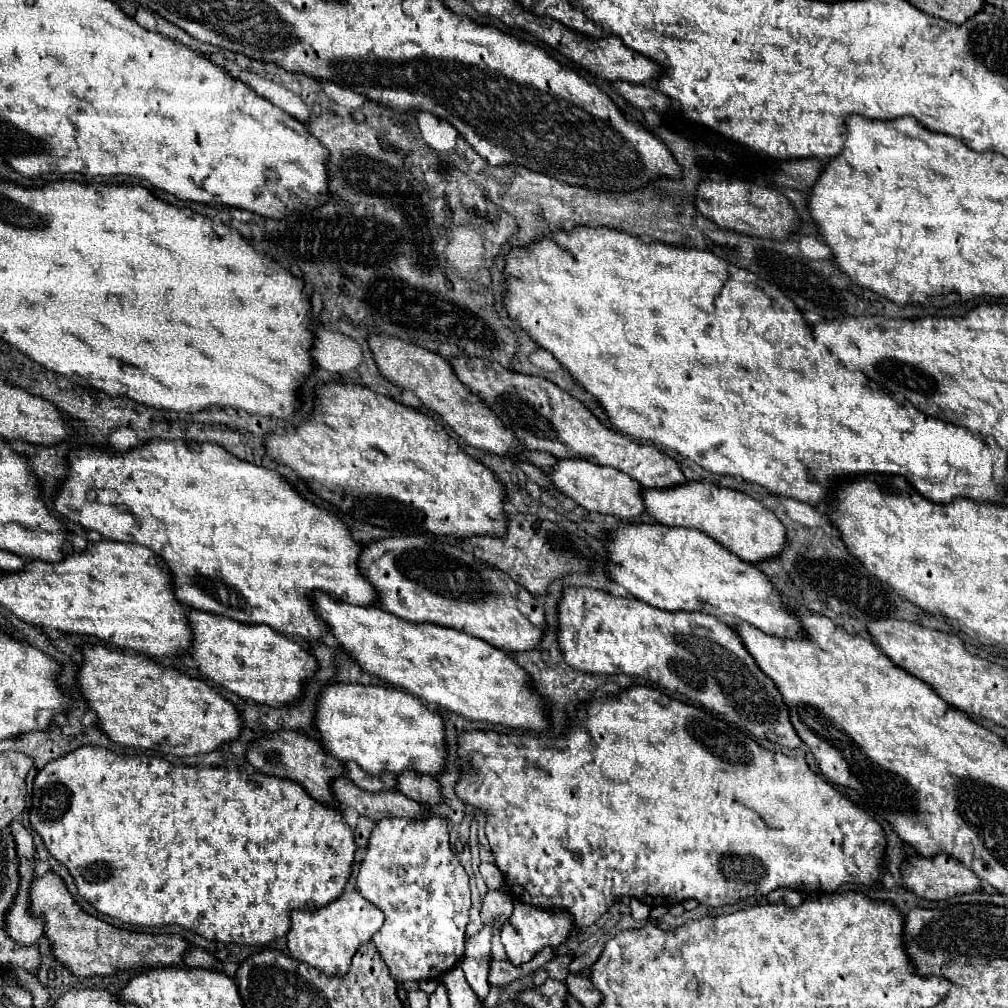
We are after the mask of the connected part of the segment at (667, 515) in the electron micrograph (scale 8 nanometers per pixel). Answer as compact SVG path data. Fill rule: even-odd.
M690 481L688 485L678 485L670 489L644 489L642 501L646 505L646 513L664 525L680 525L694 527L724 547L734 551L738 557L750 563L760 563L764 559L778 557L786 545L786 529L772 509L764 507L760 501L752 499L744 491L736 491L730 487L720 487L714 483Z

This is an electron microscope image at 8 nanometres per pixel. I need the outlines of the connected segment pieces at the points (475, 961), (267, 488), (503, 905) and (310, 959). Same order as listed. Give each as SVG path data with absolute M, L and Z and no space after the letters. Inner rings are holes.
M484 927L478 935L466 939L466 953L460 961L460 967L466 973L466 979L476 993L478 1001L484 1001L490 985L486 981L488 975L488 963L490 963L490 939L492 939L492 929Z
M154 439L148 445L136 447L130 453L122 453L122 455L112 455L112 453L92 449L92 447L74 449L68 459L70 459L70 475L64 481L60 493L54 499L54 509L60 515L64 515L66 519L70 519L74 523L80 523L86 529L98 531L100 535L104 535L108 539L122 541L122 543L138 543L138 545L144 545L144 547L152 549L154 553L158 553L166 561L166 565L170 567L174 587L176 587L176 597L192 609L216 613L216 615L222 615L222 617L230 617L230 619L246 623L246 625L260 625L260 623L270 625L272 629L276 629L282 635L302 637L306 641L318 641L330 629L314 613L312 597L314 597L316 591L330 593L330 595L338 597L340 601L346 601L350 605L362 605L362 607L376 605L376 601L378 601L378 591L358 571L358 555L362 553L364 545L352 537L348 525L340 517L336 517L334 513L328 513L326 509L320 509L314 503L300 497L298 491L290 485L290 481L284 475L280 475L278 471L258 467L254 463L238 459L216 443L190 443L190 441L168 441L168 439Z
M488 891L488 895L482 901L480 917L484 923L490 923L500 915L512 915L512 901L500 891Z
M344 891L338 899L328 903L318 911L292 911L292 927L286 935L290 957L304 961L326 975L344 975L350 969L350 961L358 947L372 939L372 935L382 927L382 913L370 905L358 891Z

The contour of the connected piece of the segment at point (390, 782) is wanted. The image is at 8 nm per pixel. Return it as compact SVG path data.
M346 763L348 769L348 779L352 779L358 787L366 789L366 791L388 791L388 789L396 789L398 777L386 773L386 777L374 777L370 773L366 773L360 765L354 763Z

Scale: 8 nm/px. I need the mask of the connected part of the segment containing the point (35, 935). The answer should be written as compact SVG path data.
M10 905L6 913L4 929L6 929L6 935L14 939L18 945L34 945L42 937L42 921L38 921L36 917L30 917L24 911L26 907L14 911Z

